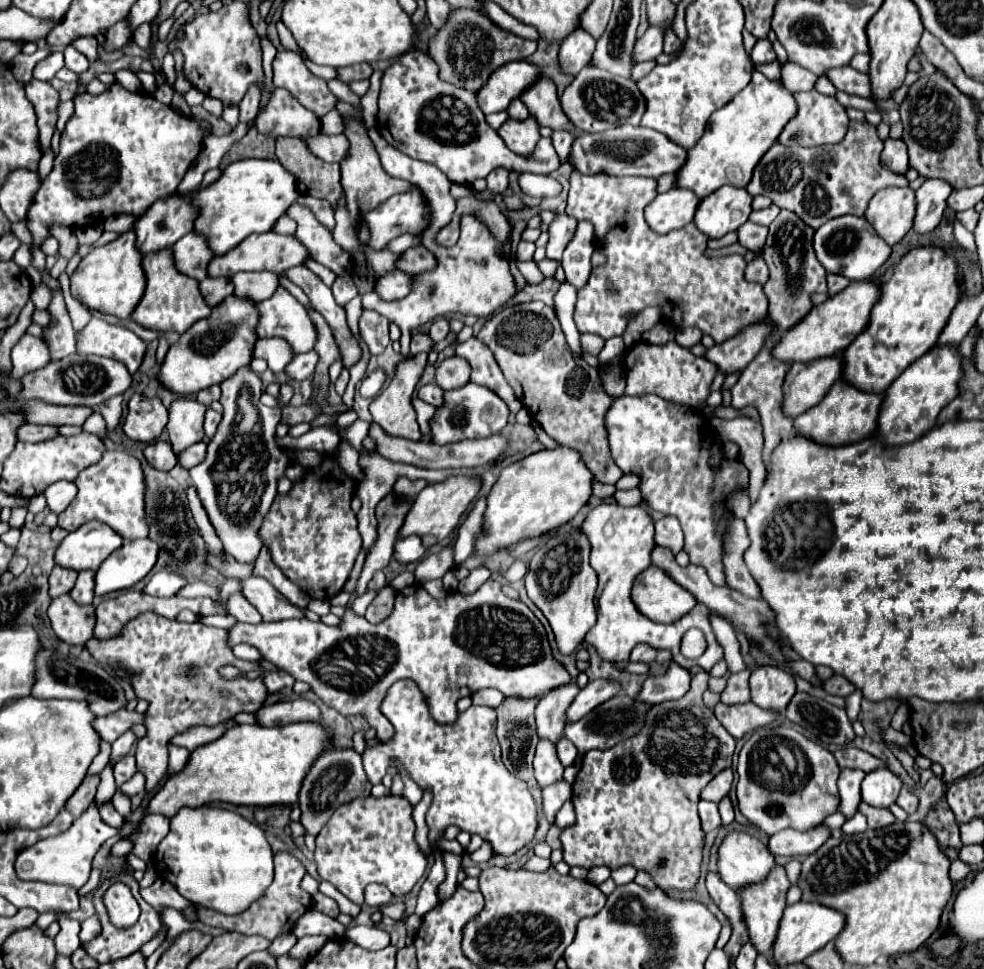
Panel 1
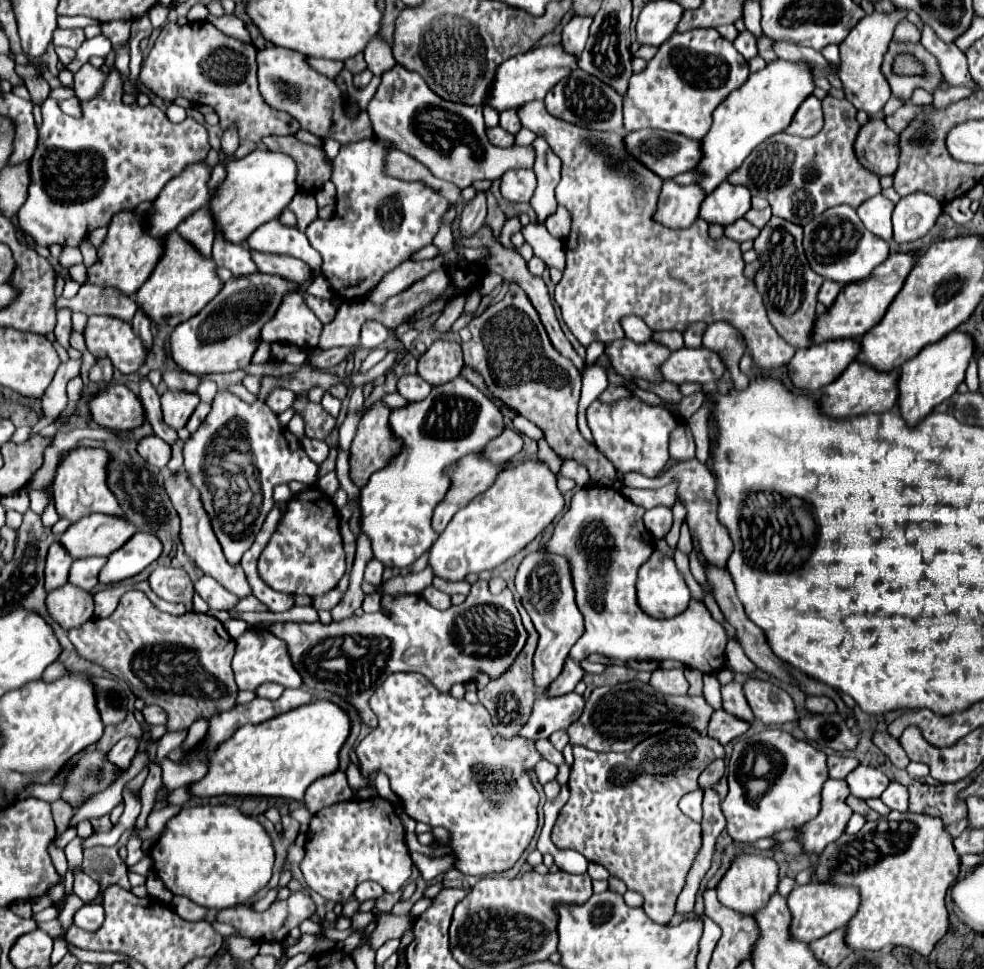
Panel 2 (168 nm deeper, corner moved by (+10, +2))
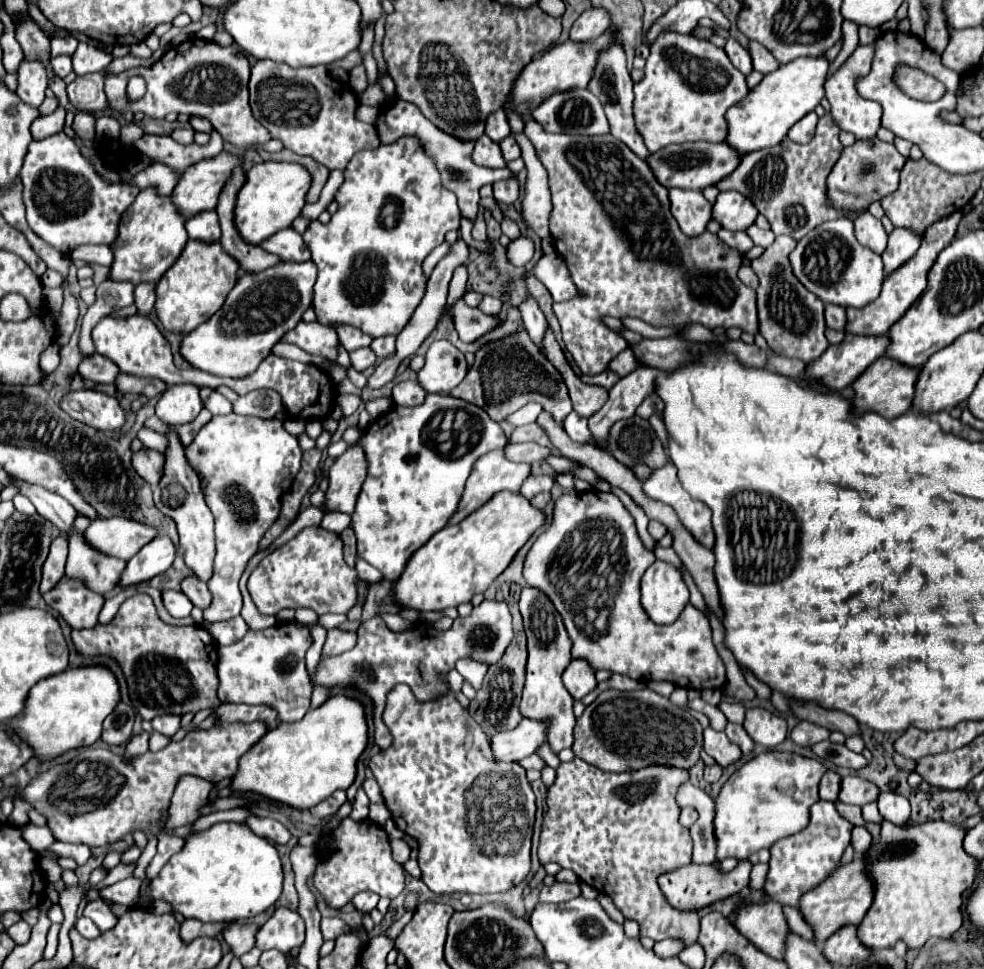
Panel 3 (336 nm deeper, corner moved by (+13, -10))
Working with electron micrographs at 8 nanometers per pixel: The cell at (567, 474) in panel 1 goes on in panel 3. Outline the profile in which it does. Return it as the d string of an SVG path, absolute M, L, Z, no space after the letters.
M500 491L486 505L470 513L458 525L444 527L414 553L402 579L394 583L394 597L402 607L438 611L468 603L472 595L484 593L494 579L512 563L524 543L546 523L542 509L534 507L522 493Z

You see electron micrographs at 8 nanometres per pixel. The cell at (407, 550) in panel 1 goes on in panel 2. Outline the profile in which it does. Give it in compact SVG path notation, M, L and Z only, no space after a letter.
M459 375L445 385L433 387L433 391L423 401L415 401L405 407L391 409L389 427L393 435L401 439L401 451L383 469L375 471L369 483L361 489L359 493L359 505L363 513L361 529L371 541L373 555L381 563L385 563L385 567L401 569L401 567L409 567L415 559L419 559L425 551L429 551L429 547L439 537L439 533L435 533L431 527L431 517L437 503L445 499L445 493L451 487L451 479L447 477L445 469L469 453L483 451L491 439L501 435L505 425L499 407L481 389L473 387L465 377Z

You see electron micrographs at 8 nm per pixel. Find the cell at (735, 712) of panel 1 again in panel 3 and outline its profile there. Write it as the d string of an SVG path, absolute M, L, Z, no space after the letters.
M704 729L704 751L716 759L720 767L726 767L742 757L742 751L736 743L732 743L724 731L714 731L714 729Z

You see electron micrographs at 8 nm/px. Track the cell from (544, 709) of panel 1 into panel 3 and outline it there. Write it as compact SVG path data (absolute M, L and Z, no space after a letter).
M578 659L570 661L570 665L562 673L562 681L574 699L582 699L584 695L592 693L598 685L594 679L594 669L590 669L588 663L582 663Z

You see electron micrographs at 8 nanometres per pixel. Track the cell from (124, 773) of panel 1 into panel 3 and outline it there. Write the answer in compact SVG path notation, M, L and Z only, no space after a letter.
M140 733L140 735L134 735L126 749L124 749L124 757L138 757L138 755L144 755L148 751L148 733Z

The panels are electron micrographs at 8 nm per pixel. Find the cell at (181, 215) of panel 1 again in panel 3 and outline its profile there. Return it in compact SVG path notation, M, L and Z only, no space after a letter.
M222 151L214 159L204 159L194 163L194 167L188 167L170 195L176 211L190 219L202 211L214 209L220 189L224 187L232 169L240 163L240 157Z

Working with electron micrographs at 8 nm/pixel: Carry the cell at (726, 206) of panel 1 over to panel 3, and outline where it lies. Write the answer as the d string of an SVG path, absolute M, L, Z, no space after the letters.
M738 191L720 193L712 207L712 219L730 231L746 231L754 223L756 215L758 209L750 203L750 199L738 195Z

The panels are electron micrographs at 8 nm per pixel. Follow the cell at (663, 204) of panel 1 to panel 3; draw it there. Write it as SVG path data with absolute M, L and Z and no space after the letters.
M670 189L670 211L680 229L688 237L696 237L706 231L706 223L712 217L712 205L704 199L702 191Z

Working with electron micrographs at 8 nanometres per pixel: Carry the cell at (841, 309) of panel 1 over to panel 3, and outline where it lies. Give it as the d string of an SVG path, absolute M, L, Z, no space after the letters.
M960 213L958 215L950 215L946 219L940 219L938 223L934 223L934 227L928 227L924 231L924 237L922 237L922 245L920 249L916 251L916 255L912 259L908 259L908 263L904 263L904 267L898 267L894 273L888 273L884 283L882 283L882 291L880 295L868 303L866 307L848 307L846 309L846 315L848 315L848 323L846 323L846 333L852 333L852 335L886 335L886 331L906 313L906 309L922 295L922 291L926 289L926 275L930 271L930 267L934 265L938 253L948 247L954 239L954 233L956 233L956 227L958 227L958 221L960 221Z

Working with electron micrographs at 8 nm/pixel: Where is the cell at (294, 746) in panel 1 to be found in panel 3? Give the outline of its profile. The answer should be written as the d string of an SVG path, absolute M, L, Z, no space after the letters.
M334 695L318 709L310 709L304 719L280 723L254 743L242 755L230 791L256 793L296 809L310 809L336 789L352 785L356 761L368 741L366 733L364 707L346 695Z

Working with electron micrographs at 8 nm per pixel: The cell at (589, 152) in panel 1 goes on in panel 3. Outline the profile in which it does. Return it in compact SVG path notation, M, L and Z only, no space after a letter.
M686 143L686 145L668 145L656 153L646 157L648 167L656 175L658 183L666 189L706 189L714 185L718 179L730 175L734 167L740 163L738 153L726 143Z

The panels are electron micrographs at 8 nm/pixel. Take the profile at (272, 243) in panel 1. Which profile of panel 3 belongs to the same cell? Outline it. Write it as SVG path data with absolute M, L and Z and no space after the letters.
M284 229L280 233L274 233L270 239L262 241L260 247L268 253L278 255L282 261L294 261L294 263L302 263L310 259L310 249L302 243L302 237L292 229Z

